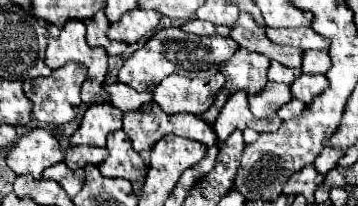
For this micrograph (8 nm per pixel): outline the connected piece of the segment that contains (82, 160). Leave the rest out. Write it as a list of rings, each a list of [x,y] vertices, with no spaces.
[[[79,145],[79,147],[69,147],[65,151],[65,165],[73,171],[81,169],[81,167],[87,167],[87,165],[101,165],[107,157],[107,149],[99,149],[99,147],[85,147],[85,145]]]

